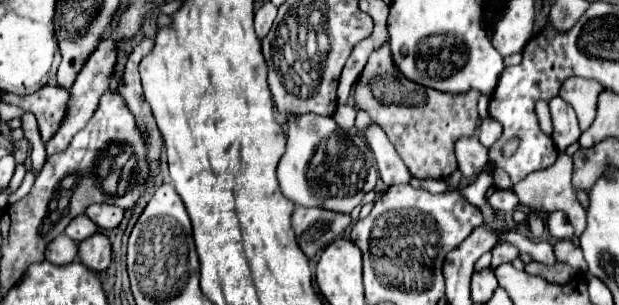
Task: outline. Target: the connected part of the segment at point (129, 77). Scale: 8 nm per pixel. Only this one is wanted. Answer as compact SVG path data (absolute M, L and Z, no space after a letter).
M142 40L130 54L126 68L124 68L124 76L122 82L118 86L118 92L122 94L122 98L126 100L130 112L134 114L134 118L138 120L138 124L142 126L142 130L146 132L148 138L148 162L154 168L158 164L158 156L160 156L160 148L162 148L162 138L158 134L156 122L152 118L150 106L142 96L142 86L140 86L140 76L138 76L138 64L142 60L142 56L146 56L152 48L152 40Z

